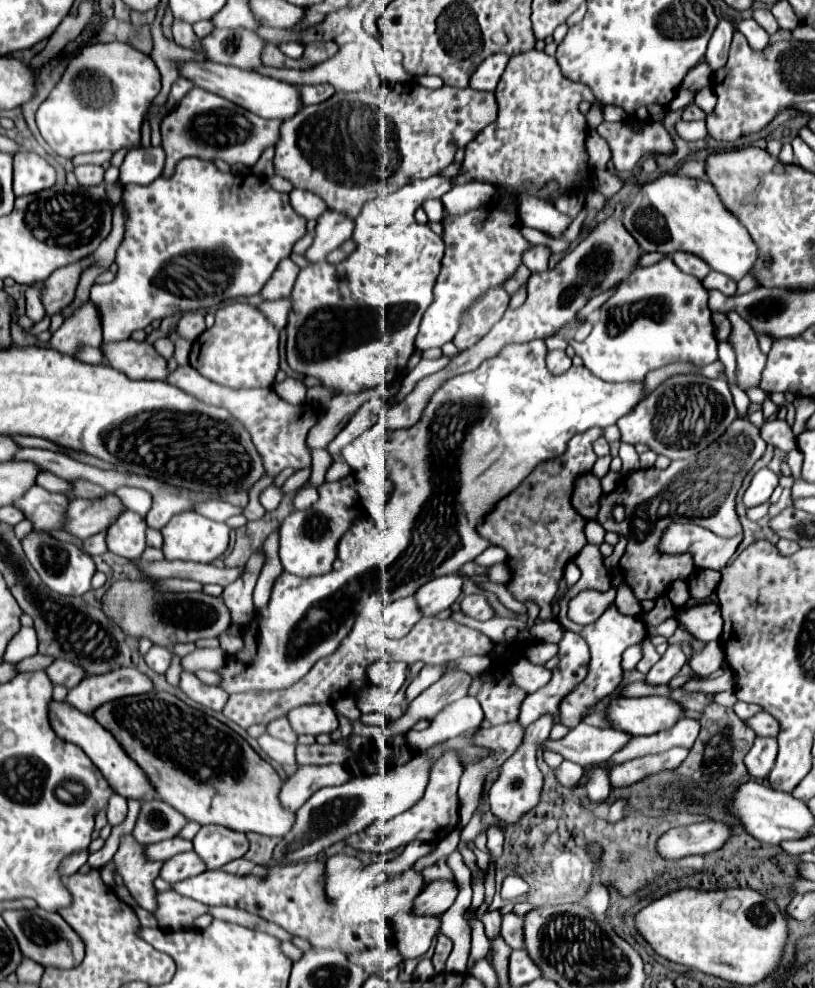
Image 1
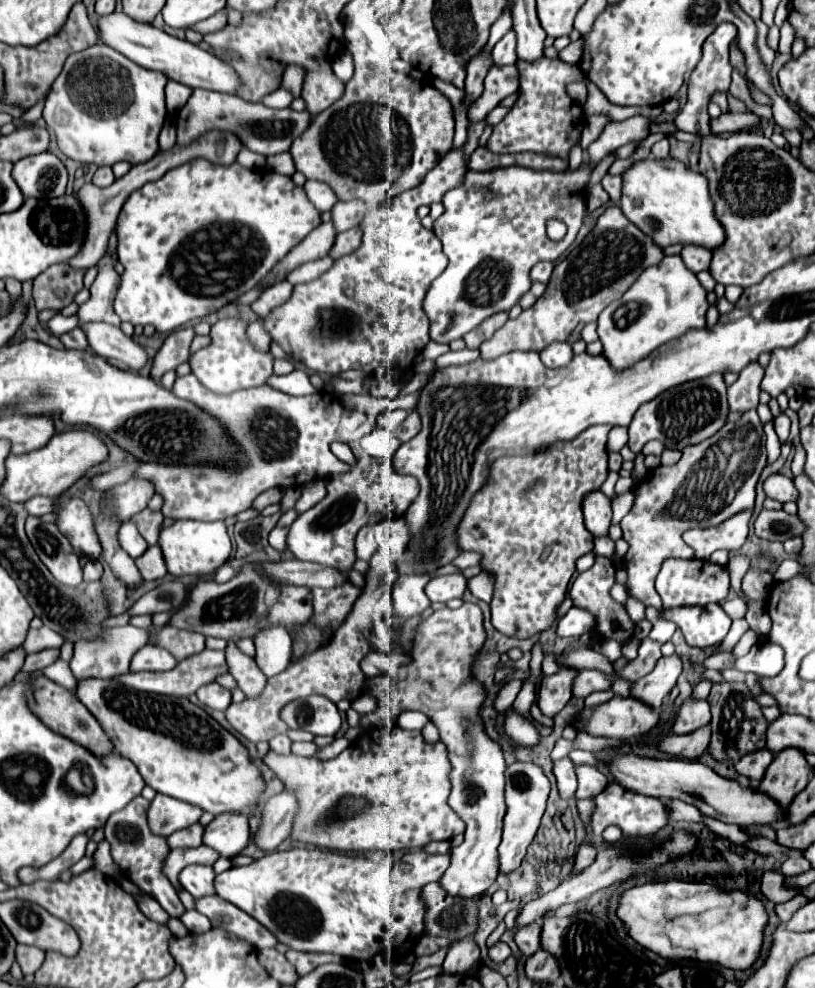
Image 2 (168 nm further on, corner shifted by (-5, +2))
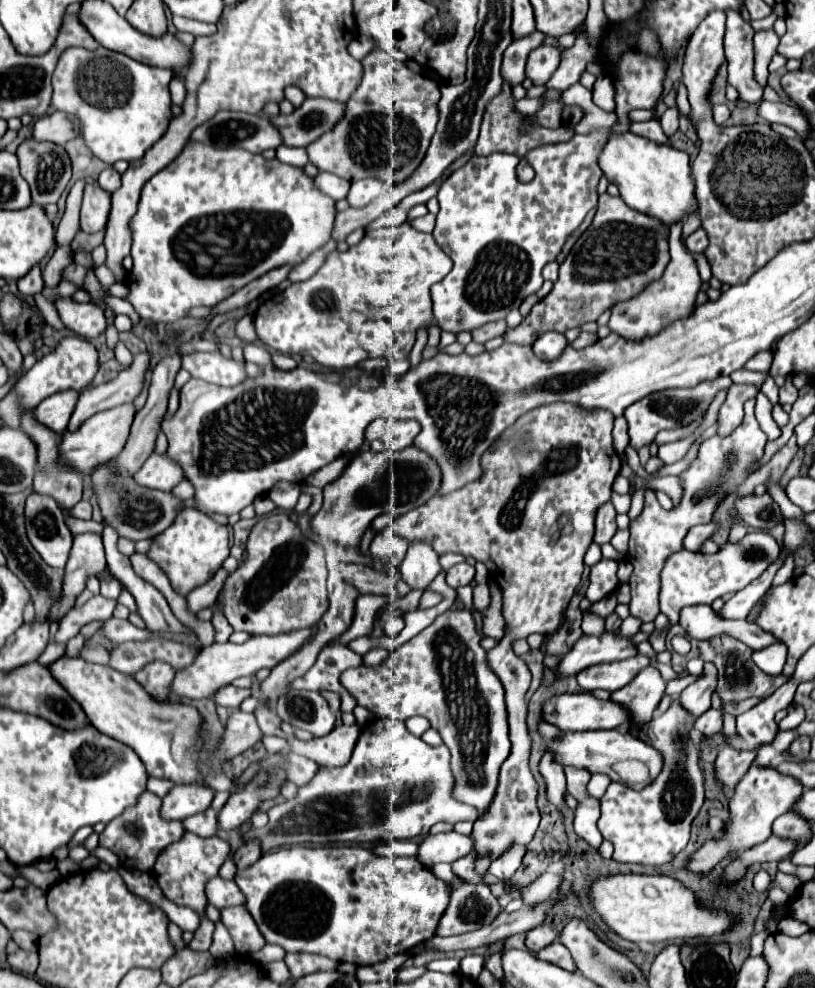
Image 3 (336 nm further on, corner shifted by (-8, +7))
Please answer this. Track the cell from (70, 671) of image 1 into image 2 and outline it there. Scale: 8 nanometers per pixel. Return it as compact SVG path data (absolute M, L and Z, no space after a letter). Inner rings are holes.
M133 625L113 627L113 629L107 629L105 635L95 639L95 641L75 643L75 651L73 651L73 659L69 661L69 667L71 667L77 681L83 681L83 679L111 679L111 677L117 677L117 675L123 675L123 673L129 671L131 657L145 643L147 643L147 633L143 629L137 629Z

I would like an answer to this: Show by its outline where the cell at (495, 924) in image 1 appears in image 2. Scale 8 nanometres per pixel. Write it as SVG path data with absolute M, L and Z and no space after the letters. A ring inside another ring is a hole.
M497 941L491 949L489 949L489 957L493 959L493 961L503 961L503 959L507 959L511 955L511 947L505 943L505 941Z

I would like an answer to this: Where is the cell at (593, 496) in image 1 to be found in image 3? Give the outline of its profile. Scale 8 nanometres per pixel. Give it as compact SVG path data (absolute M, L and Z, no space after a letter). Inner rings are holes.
M604 504L598 514L596 514L596 534L594 534L594 542L596 544L606 544L612 540L612 536L616 534L616 510L612 508L612 504Z

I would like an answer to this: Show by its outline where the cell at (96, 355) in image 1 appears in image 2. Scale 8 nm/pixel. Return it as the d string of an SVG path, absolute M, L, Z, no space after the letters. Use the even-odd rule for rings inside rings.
M75 327L71 333L65 333L61 335L61 341L67 349L79 349L79 351L87 351L89 349L89 341L87 341L87 335L81 327Z

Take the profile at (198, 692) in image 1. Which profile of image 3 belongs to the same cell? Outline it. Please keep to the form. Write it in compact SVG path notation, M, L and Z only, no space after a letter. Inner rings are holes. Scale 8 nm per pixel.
M232 684L220 688L216 694L214 694L214 702L220 704L220 706L228 706L228 708L238 708L248 696L252 696L250 690L246 688L236 688Z

